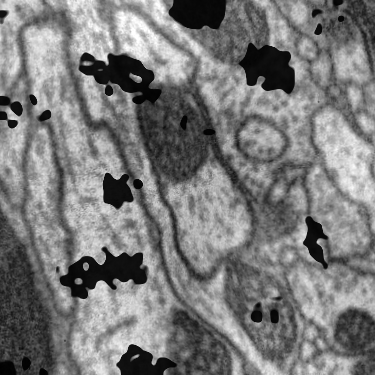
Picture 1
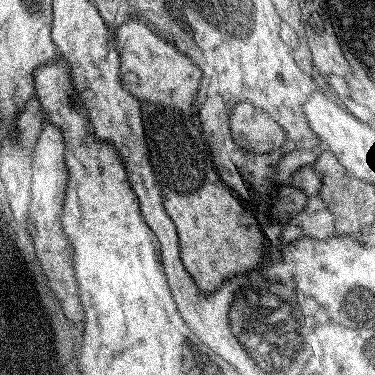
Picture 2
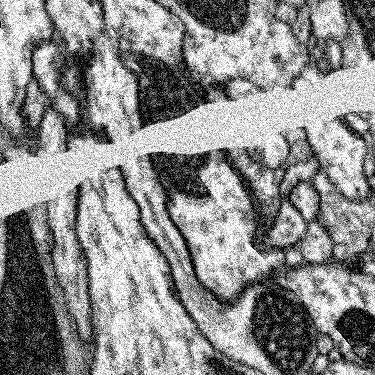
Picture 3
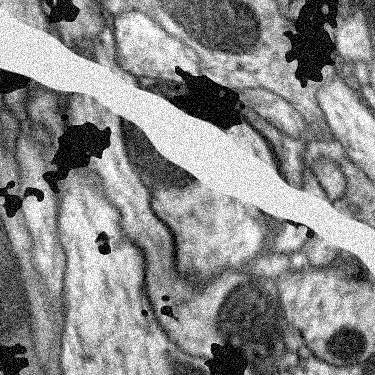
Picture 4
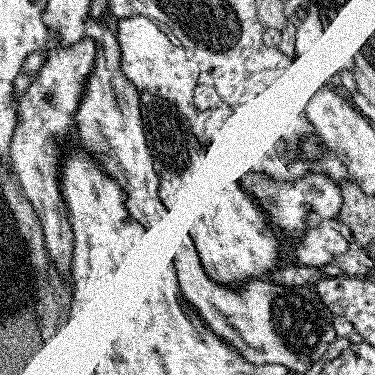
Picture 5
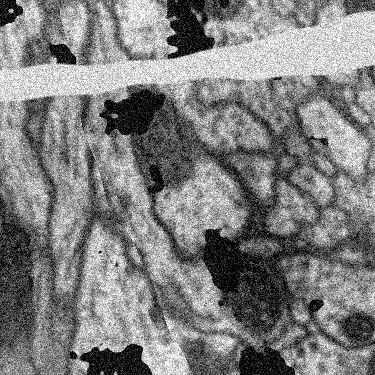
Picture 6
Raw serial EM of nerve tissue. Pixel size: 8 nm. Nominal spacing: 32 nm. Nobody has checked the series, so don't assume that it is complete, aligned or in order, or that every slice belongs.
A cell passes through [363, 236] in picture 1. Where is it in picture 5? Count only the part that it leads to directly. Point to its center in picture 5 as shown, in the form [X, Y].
[369, 216]

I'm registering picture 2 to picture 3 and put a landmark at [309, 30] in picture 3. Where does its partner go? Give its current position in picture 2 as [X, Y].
[309, 59]

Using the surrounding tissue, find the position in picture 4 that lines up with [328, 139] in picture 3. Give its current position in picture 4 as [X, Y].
[349, 122]

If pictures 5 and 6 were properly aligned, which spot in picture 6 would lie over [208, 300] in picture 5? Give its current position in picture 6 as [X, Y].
[169, 278]

